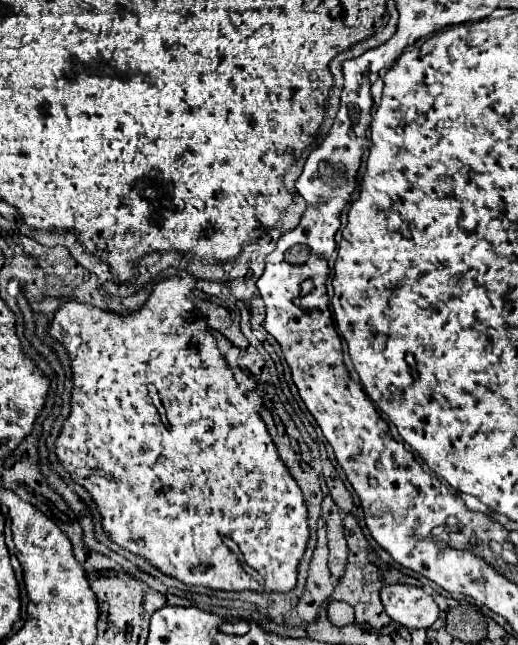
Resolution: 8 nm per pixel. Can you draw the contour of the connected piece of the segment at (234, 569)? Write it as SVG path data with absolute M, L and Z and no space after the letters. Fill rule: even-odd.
M191 275L163 277L155 283L149 299L139 309L135 309L127 315L119 315L115 311L99 309L99 307L79 303L79 301L65 301L59 305L59 309L55 311L55 315L47 327L47 335L53 341L61 343L71 359L73 389L71 389L71 413L65 419L59 437L55 439L55 453L59 457L59 463L63 465L63 469L67 473L71 473L73 481L79 483L95 501L95 505L101 513L103 531L107 533L107 537L113 543L117 543L119 547L149 561L163 575L169 575L185 585L201 585L201 587L209 587L215 591L287 593L297 585L297 567L299 567L301 557L305 555L305 547L309 541L305 499L303 499L303 493L301 493L297 481L291 477L287 465L281 461L277 447L275 447L263 419L259 417L257 409L249 403L245 393L239 389L239 385L227 365L227 359L223 355L223 343L221 343L227 339L219 331L211 331L197 323L199 321L199 317L195 315L197 307L193 305L193 297L191 297L193 283L195 283L195 279ZM147 383L153 383L159 389L161 403L165 405L165 411L167 411L167 425L159 419L159 411L149 397ZM229 543L235 543L235 547L239 547L239 553L241 553L239 559L237 559L237 551L233 551Z

